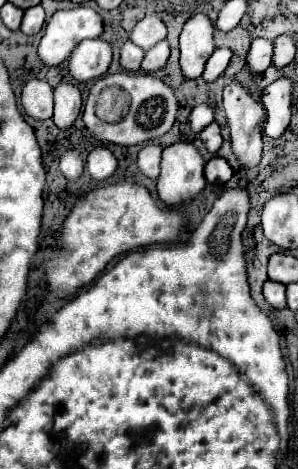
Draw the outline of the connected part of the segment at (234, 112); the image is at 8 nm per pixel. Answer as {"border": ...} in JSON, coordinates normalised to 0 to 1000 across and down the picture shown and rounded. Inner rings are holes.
{"border":[[[772,173],[752,186],[752,237],[772,275],[779,326],[812,356],[866,356],[879,339],[886,228],[826,186]]]}

